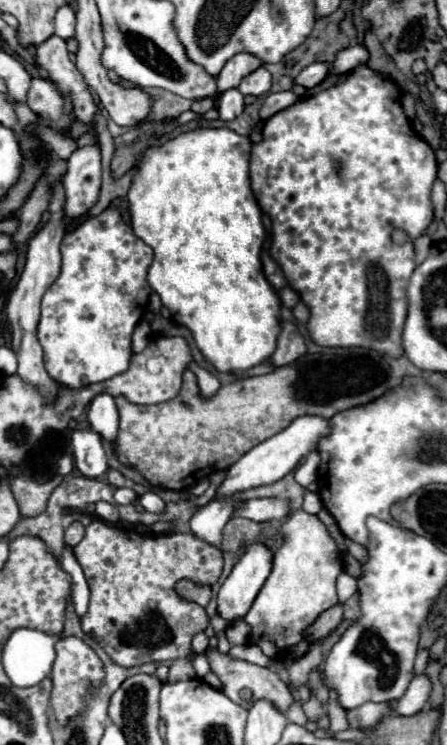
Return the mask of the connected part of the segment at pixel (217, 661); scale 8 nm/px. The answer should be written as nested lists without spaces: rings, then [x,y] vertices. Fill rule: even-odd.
[[[206,651],[206,657],[210,661],[210,667],[212,671],[218,675],[218,679],[222,681],[222,691],[238,705],[244,705],[244,707],[250,707],[246,705],[242,699],[240,699],[240,689],[250,689],[254,699],[270,699],[270,703],[274,703],[274,707],[278,707],[278,711],[282,713],[288,713],[290,705],[294,703],[294,697],[292,693],[288,691],[286,683],[280,681],[278,673],[272,671],[272,669],[266,669],[266,667],[258,667],[254,663],[248,663],[248,661],[236,661],[236,659],[230,659],[228,655],[222,655],[218,651]]]

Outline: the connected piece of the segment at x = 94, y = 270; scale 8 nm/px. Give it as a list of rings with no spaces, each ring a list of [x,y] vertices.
[[[114,199],[98,217],[86,219],[80,227],[66,233],[60,245],[62,271],[42,297],[42,317],[38,323],[38,341],[44,349],[46,371],[52,379],[70,389],[82,389],[92,383],[106,381],[128,369],[132,357],[132,331],[146,315],[150,285],[146,279],[152,263],[150,247],[132,233],[124,223],[122,211],[128,209],[126,199]]]

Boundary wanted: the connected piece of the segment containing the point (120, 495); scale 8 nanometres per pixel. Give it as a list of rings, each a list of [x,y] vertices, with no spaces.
[[[116,489],[116,491],[114,491],[114,501],[120,503],[120,505],[134,503],[136,499],[138,499],[138,495],[136,495],[132,489]]]

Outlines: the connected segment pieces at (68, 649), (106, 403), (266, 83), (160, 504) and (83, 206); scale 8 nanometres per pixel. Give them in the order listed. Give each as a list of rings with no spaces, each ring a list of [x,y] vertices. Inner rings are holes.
[[[66,637],[56,643],[56,661],[52,667],[52,697],[50,697],[50,715],[54,715],[60,723],[66,723],[70,717],[78,715],[84,707],[84,695],[90,685],[100,685],[104,679],[102,661],[98,655],[78,637]]]
[[[102,393],[96,395],[88,405],[88,421],[94,431],[98,431],[106,441],[110,441],[112,449],[116,451],[116,437],[118,437],[118,411],[114,405],[114,397]]]
[[[258,67],[248,77],[242,79],[242,83],[240,83],[238,89],[242,91],[242,95],[254,95],[254,97],[258,97],[258,95],[268,93],[270,85],[272,85],[272,77],[266,71],[266,67]]]
[[[152,491],[140,495],[140,505],[142,505],[146,511],[152,511],[152,513],[160,513],[160,511],[164,509],[164,501],[162,501],[156,493],[152,493]]]
[[[90,143],[80,147],[68,159],[68,169],[64,175],[66,189],[66,205],[64,211],[68,217],[76,219],[90,211],[90,207],[98,201],[102,181],[102,161],[100,161],[100,145]]]

